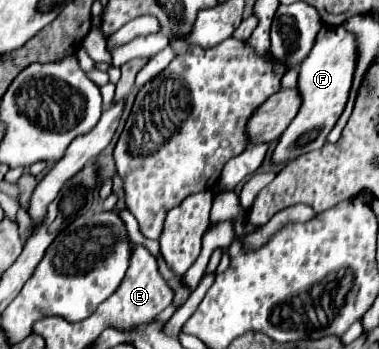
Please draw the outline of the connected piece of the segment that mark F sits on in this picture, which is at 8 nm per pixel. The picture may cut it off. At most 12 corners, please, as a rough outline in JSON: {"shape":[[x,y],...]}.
{"shape":[[323,25],[301,63],[301,107],[273,149],[321,149],[345,109],[357,43]]}

